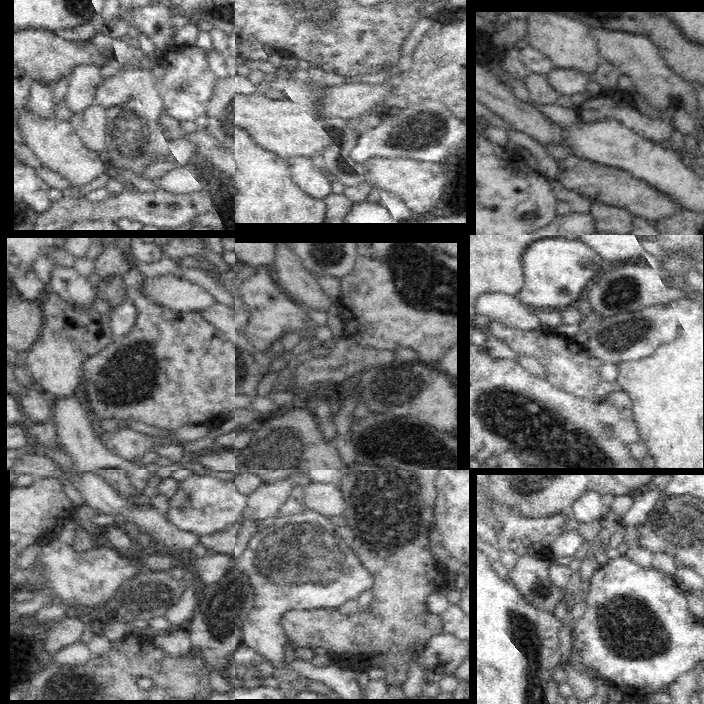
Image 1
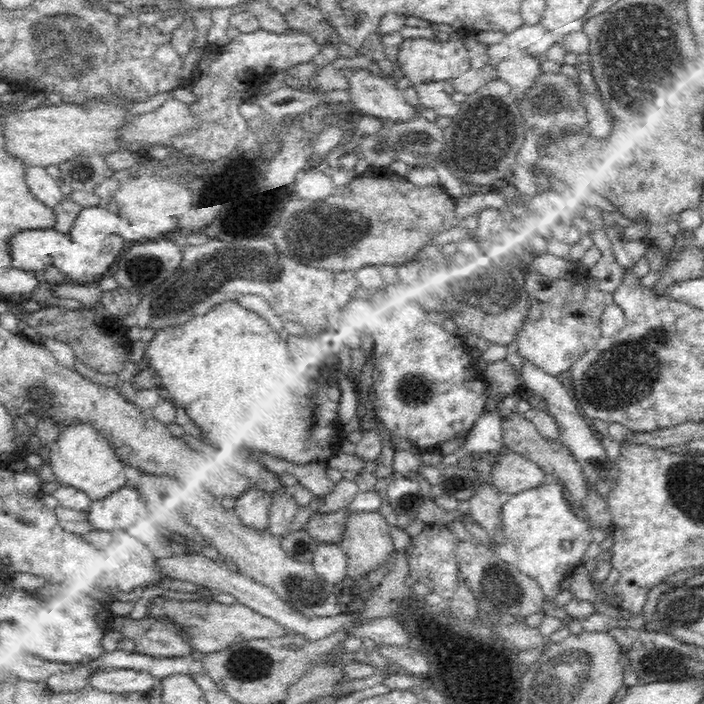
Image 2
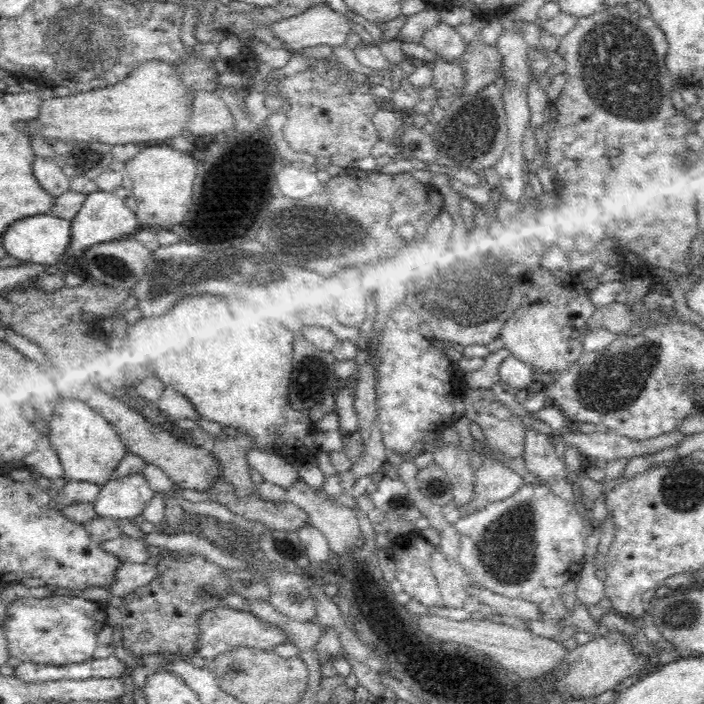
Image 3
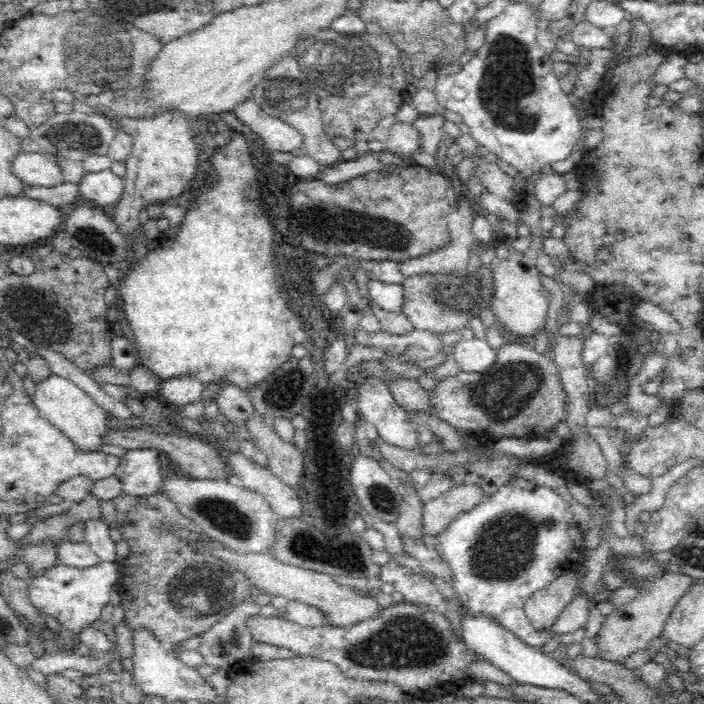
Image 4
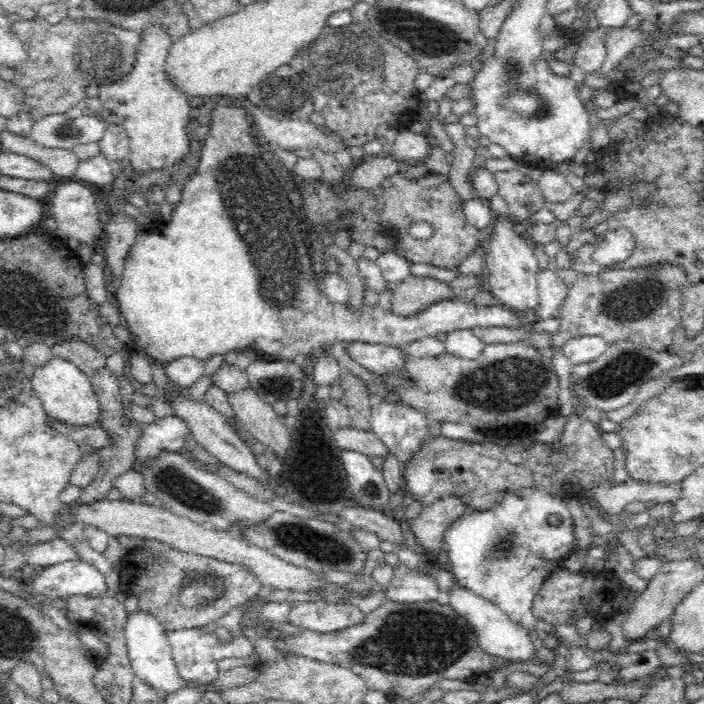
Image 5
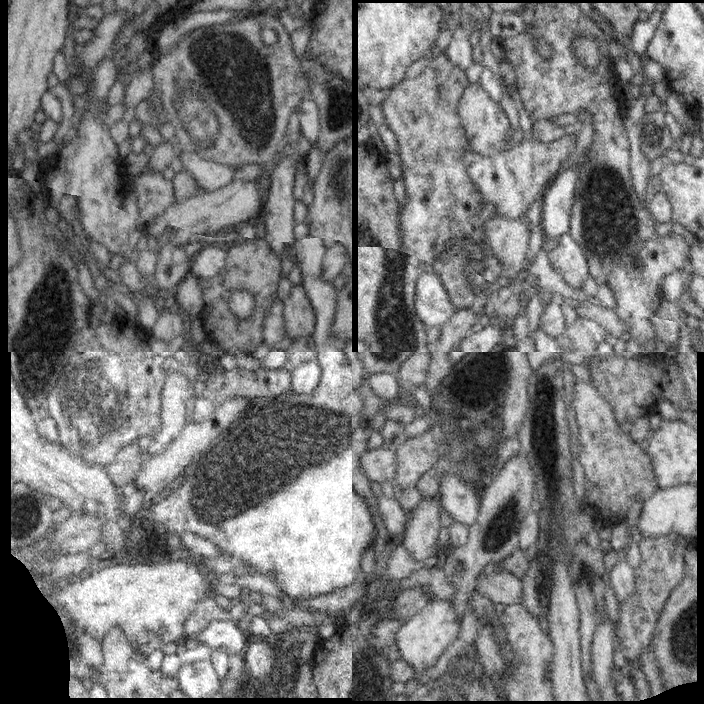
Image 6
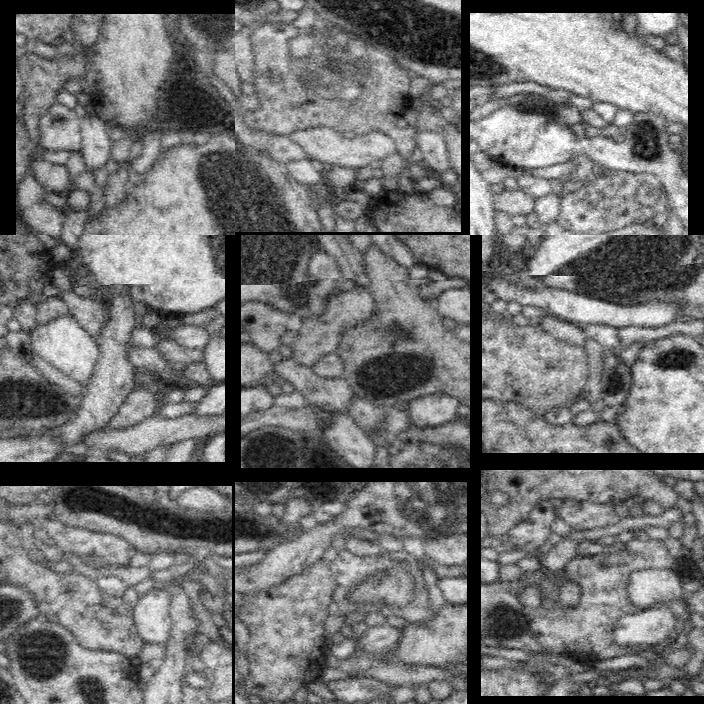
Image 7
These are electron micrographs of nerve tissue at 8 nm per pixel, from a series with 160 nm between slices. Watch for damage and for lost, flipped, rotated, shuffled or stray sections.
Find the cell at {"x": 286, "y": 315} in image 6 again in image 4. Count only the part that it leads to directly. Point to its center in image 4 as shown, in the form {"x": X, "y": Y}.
{"x": 437, "y": 303}

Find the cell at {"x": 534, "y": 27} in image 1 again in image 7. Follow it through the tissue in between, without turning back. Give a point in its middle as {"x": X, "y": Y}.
{"x": 65, "y": 344}

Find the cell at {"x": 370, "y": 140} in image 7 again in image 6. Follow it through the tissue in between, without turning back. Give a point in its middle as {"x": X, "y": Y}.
{"x": 175, "y": 401}

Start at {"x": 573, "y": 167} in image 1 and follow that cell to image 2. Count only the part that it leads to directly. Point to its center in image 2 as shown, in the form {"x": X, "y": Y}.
{"x": 210, "y": 627}

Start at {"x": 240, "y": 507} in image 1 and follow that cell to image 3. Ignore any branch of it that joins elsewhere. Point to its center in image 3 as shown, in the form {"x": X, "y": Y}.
{"x": 444, "y": 39}

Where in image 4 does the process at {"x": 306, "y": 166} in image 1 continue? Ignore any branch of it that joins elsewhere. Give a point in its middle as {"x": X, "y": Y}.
{"x": 32, "y": 168}

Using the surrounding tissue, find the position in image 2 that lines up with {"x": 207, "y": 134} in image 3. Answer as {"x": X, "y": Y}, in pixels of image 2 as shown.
{"x": 194, "y": 142}

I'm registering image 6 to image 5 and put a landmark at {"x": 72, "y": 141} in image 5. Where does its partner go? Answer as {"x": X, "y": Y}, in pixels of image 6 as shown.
{"x": 215, "y": 660}

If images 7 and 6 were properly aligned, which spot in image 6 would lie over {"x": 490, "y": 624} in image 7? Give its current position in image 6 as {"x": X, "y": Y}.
{"x": 603, "y": 195}

